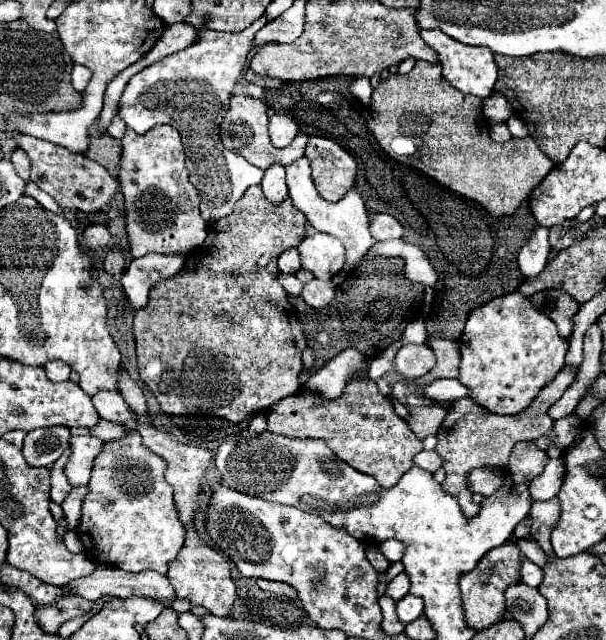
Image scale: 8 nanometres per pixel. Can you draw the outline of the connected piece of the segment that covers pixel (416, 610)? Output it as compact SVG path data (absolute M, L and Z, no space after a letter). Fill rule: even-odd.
M405 595L401 601L397 601L397 617L401 623L411 623L413 619L421 617L423 613L423 601L415 595Z

